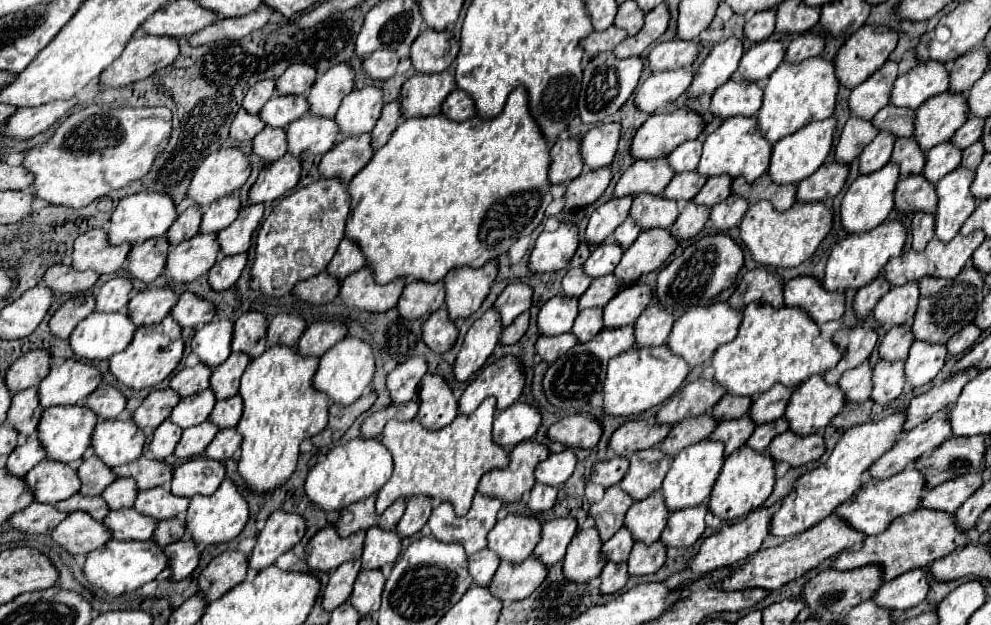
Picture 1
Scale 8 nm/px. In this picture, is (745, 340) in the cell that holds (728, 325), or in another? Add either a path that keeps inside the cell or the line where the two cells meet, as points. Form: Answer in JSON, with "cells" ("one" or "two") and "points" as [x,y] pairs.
{"cells":"two","points":[[710,363],[720,345],[729,343],[736,338],[743,319],[742,313]]}

